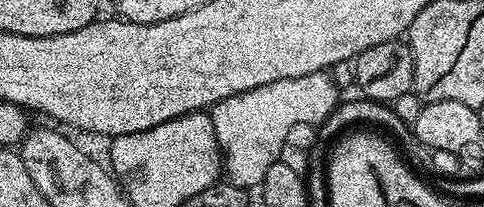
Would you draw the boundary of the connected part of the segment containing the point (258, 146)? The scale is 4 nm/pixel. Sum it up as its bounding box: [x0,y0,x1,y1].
[209,72,340,191]

